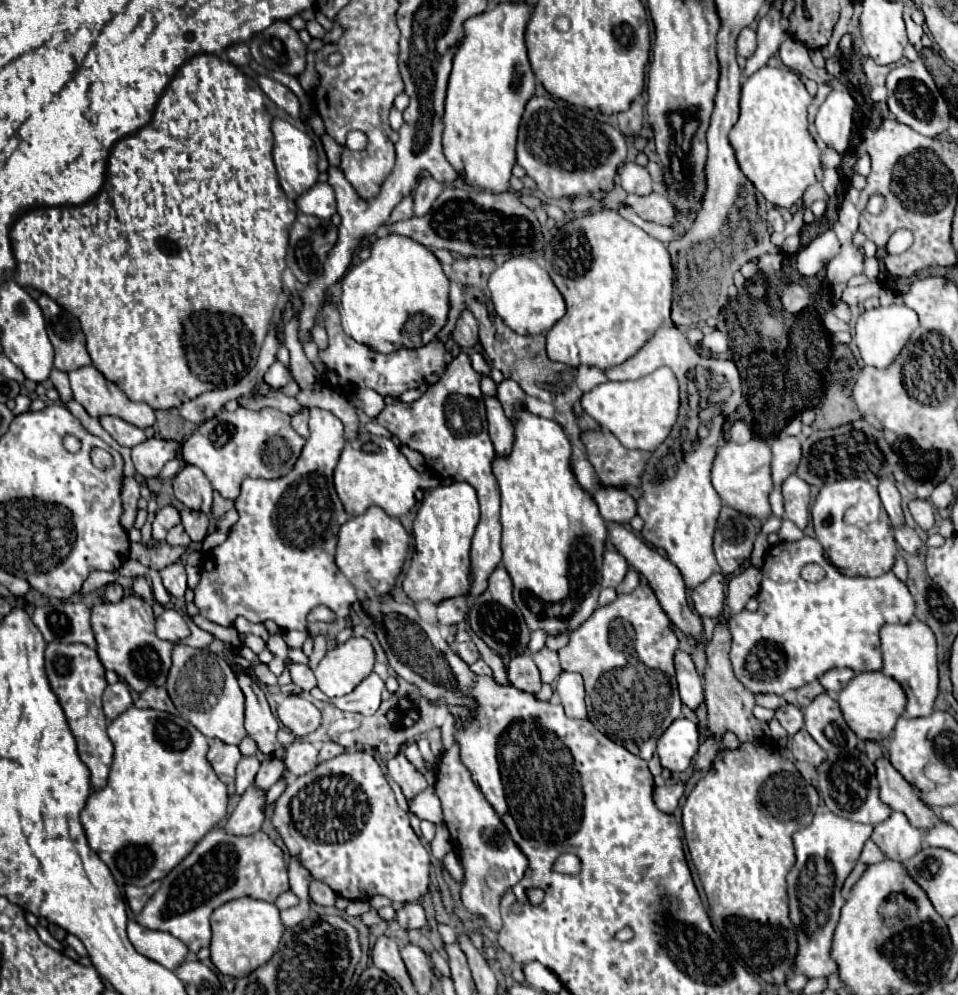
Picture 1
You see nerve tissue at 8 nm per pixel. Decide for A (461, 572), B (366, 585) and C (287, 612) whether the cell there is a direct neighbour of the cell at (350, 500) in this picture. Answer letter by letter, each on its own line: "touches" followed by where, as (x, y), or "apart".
A: touches (433, 487)
B: touches (381, 509)
C: touches (334, 485)

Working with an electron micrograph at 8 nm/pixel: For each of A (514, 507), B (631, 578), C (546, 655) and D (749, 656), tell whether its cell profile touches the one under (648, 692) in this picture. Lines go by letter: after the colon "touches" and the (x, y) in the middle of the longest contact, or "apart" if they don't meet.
A: touches (584, 621)
B: touches (630, 591)
C: touches (559, 660)
D: apart

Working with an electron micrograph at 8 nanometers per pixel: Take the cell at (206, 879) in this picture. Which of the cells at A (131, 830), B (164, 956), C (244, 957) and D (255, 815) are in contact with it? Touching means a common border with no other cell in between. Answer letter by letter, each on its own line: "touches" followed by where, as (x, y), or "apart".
A: touches (191, 850)
B: touches (163, 931)
C: touches (227, 901)
D: touches (238, 835)

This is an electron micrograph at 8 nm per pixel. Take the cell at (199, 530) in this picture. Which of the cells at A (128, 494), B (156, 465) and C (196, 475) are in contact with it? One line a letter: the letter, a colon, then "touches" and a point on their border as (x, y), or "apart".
A: apart
B: apart
C: touches (195, 510)

